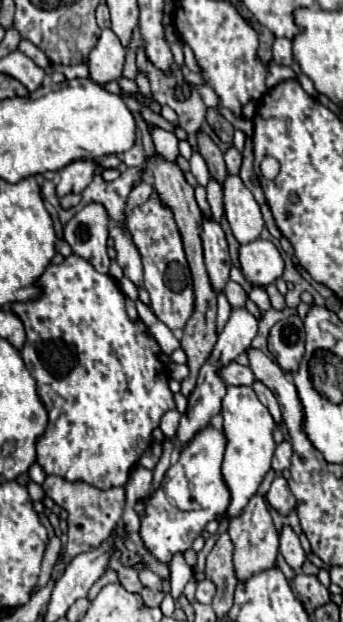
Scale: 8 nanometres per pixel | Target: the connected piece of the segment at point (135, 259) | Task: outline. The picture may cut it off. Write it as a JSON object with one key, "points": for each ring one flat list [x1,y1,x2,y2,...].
{"points":[[114,223,110,227,110,237,114,239,114,249,118,253,116,261,124,269,124,275,134,281,134,285,142,285,142,259,132,241,132,235,122,223]]}

